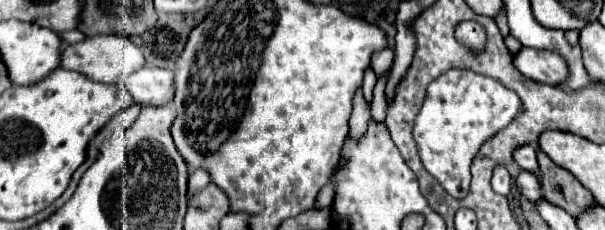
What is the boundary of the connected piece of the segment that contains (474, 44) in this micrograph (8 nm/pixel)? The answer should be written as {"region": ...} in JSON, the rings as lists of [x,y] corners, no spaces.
{"region":[[[460,23],[456,29],[456,37],[458,41],[462,41],[466,47],[472,47],[472,49],[482,49],[486,39],[484,29],[476,23]]]}

